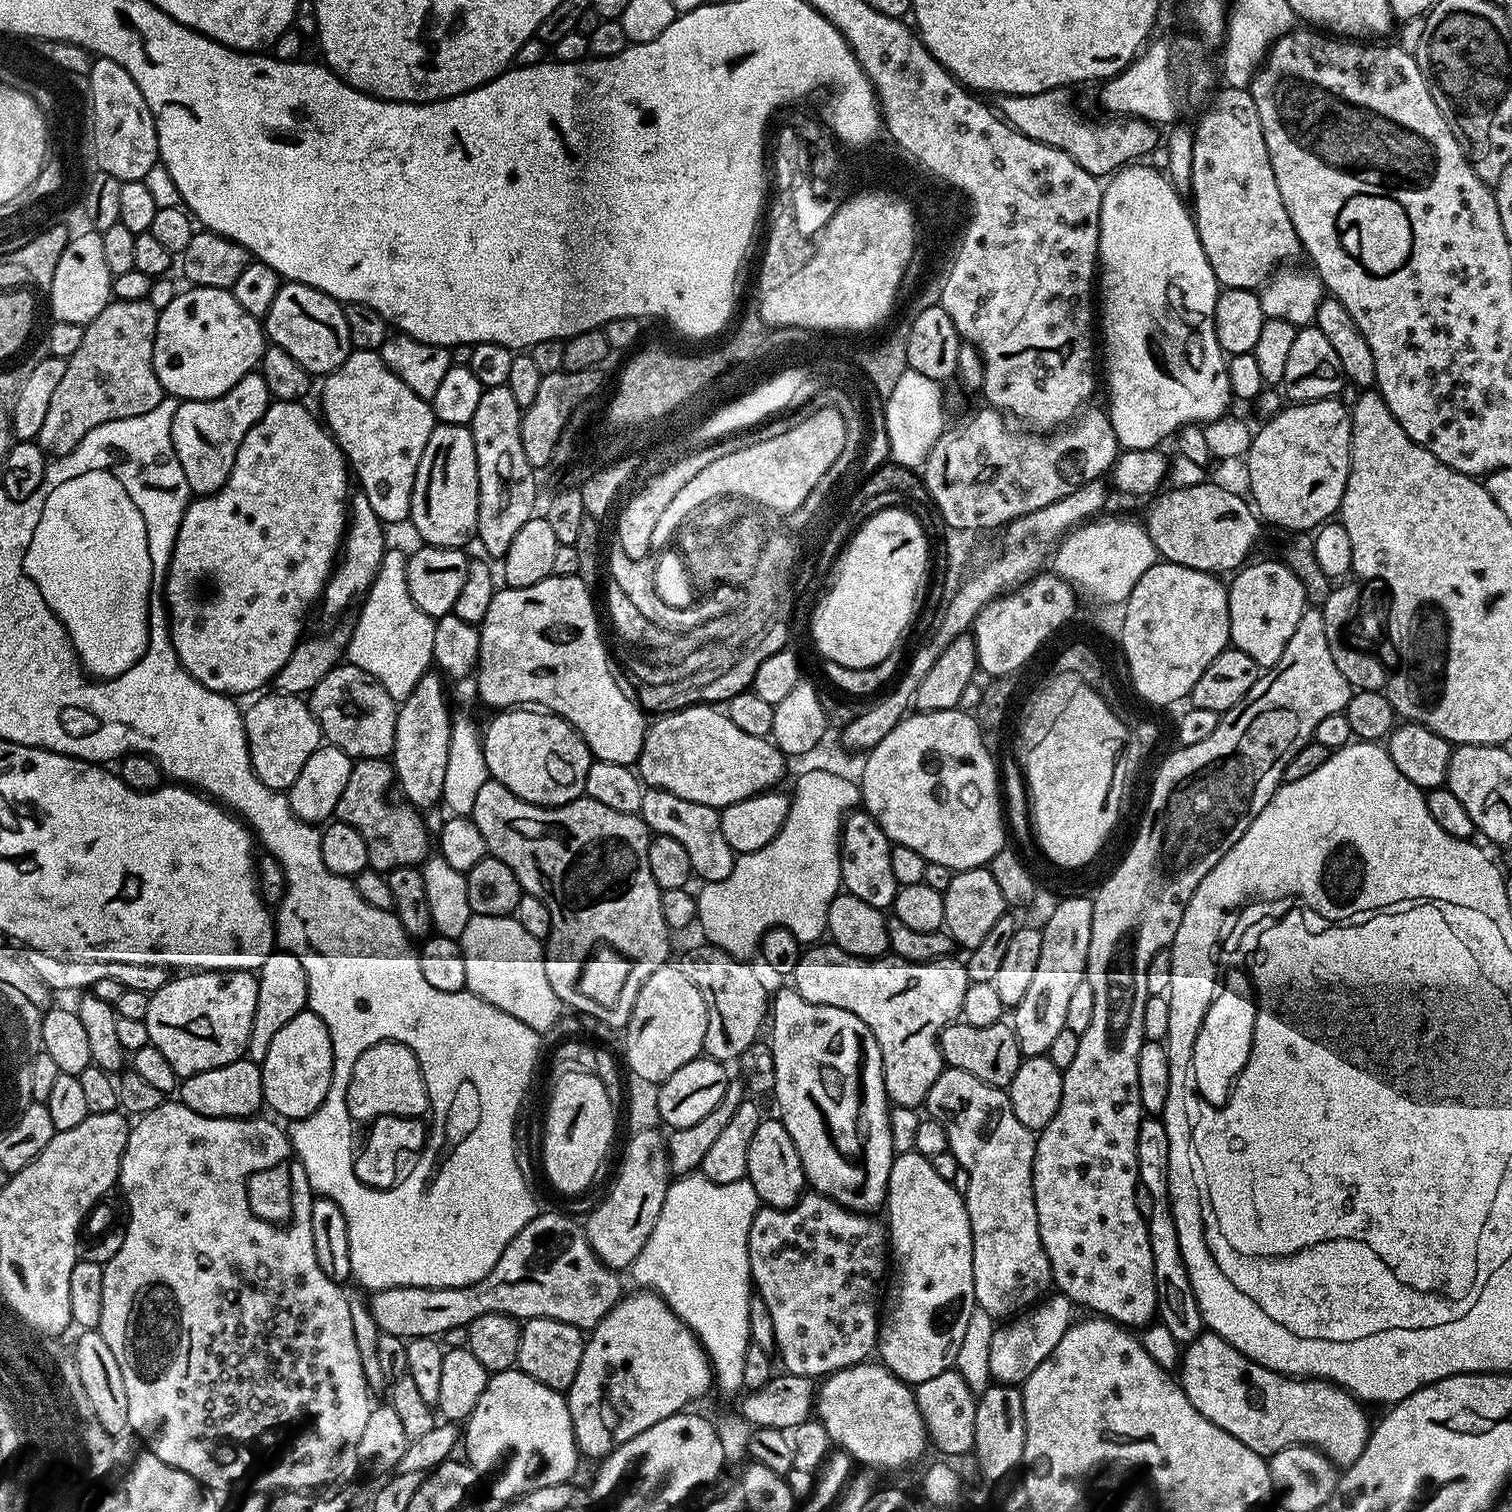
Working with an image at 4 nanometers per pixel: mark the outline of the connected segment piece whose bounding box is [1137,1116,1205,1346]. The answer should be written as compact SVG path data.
M1146 1116L1141 1119L1138 1130L1137 1157L1139 1185L1146 1190L1150 1198L1150 1210L1146 1214L1147 1236L1150 1238L1150 1250L1154 1261L1154 1290L1156 1291L1156 1316L1159 1327L1170 1330L1170 1338L1176 1340L1177 1345L1187 1346L1196 1341L1196 1337L1205 1331L1203 1319L1180 1320L1180 1280L1182 1284L1182 1265L1184 1259L1181 1254L1180 1236L1177 1234L1177 1224L1174 1222L1171 1200L1169 1198L1169 1135L1161 1119Z

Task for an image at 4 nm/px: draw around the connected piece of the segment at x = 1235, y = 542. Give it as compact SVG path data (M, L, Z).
M1208 483L1185 488L1174 486L1170 492L1161 491L1151 501L1153 504L1148 508L1148 517L1143 517L1142 523L1157 553L1167 563L1213 574L1232 574L1249 559L1247 556L1260 536L1262 520L1245 497L1244 501L1238 493L1220 484Z

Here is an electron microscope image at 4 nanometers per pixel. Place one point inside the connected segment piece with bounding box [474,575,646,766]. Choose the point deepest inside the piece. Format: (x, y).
(540, 645)

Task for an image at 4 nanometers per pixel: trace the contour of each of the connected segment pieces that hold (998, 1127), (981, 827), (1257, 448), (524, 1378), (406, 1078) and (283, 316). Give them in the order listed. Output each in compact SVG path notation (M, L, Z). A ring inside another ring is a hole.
M945 1067L934 1086L930 1086L927 1108L927 1115L931 1119L942 1122L948 1135L950 1151L956 1155L961 1168L969 1174L969 1189L962 1195L972 1231L976 1305L995 1319L1011 1317L1037 1301L1042 1296L1040 1294L1049 1288L1052 1279L1049 1259L1046 1258L1046 1250L1038 1234L1038 1210L1034 1210L1032 1167L1036 1153L1036 1136L1033 1129L1018 1122L1005 1089L990 1086L974 1078L974 1074L966 1074L966 1070Z
M960 708L937 712L916 710L905 716L865 755L865 772L859 781L863 811L874 817L876 825L893 844L918 850L930 864L946 866L956 872L991 865L994 854L1006 846L1006 820L1002 815L998 764L992 761L983 735L975 715L968 713L967 716Z
M1333 398L1311 400L1305 404L1292 402L1281 407L1280 413L1271 420L1263 421L1259 425L1260 429L1255 429L1252 444L1246 453L1248 488L1252 491L1250 500L1255 511L1267 523L1269 520L1280 528L1293 528L1293 533L1304 534L1331 521L1339 513L1342 494L1348 481L1348 468L1352 464L1352 418L1349 405L1344 405L1342 401L1343 399Z
M519 1367L489 1375L486 1390L463 1425L462 1452L475 1472L492 1479L492 1492L503 1502L569 1483L582 1461L565 1393L542 1386Z
M389 1047L387 1053L392 1065L383 1064L380 1060L368 1060L369 1058L362 1058L352 1064L352 1072L348 1072L348 1084L344 1084L345 1113L354 1114L358 1118L376 1118L377 1114L382 1114L386 1118L411 1122L422 1112L424 1092L412 1051Z
M281 283L278 294L274 294L274 306L270 306L268 315L263 317L262 327L275 347L286 350L294 362L313 374L332 372L342 366L354 350L341 301L309 284Z

